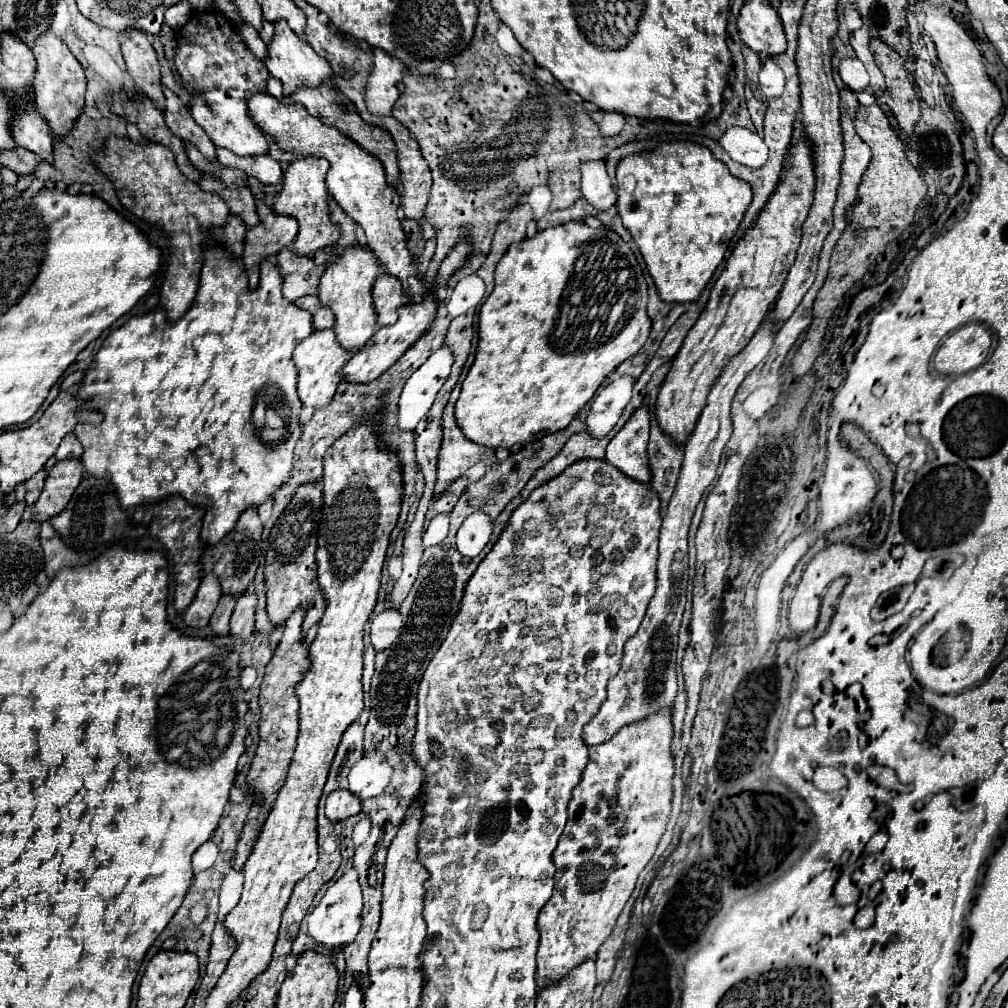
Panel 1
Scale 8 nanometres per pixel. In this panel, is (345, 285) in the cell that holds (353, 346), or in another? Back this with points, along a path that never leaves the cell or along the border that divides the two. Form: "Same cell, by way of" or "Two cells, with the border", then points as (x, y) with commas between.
Same cell, by way of (343, 316)

